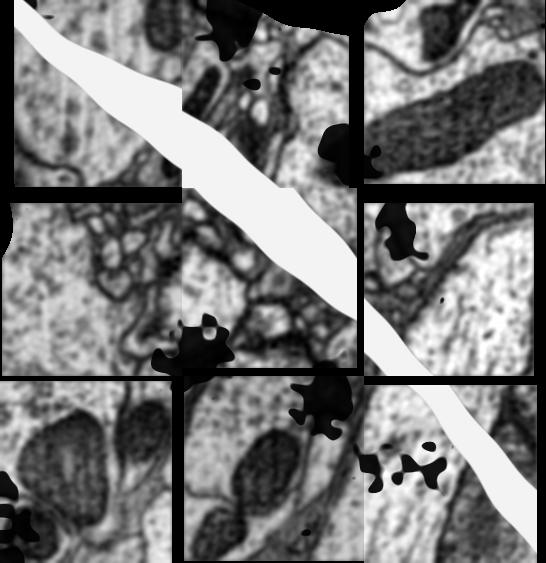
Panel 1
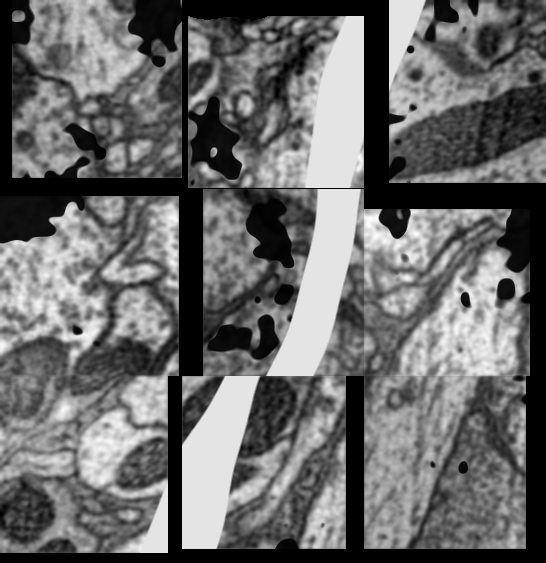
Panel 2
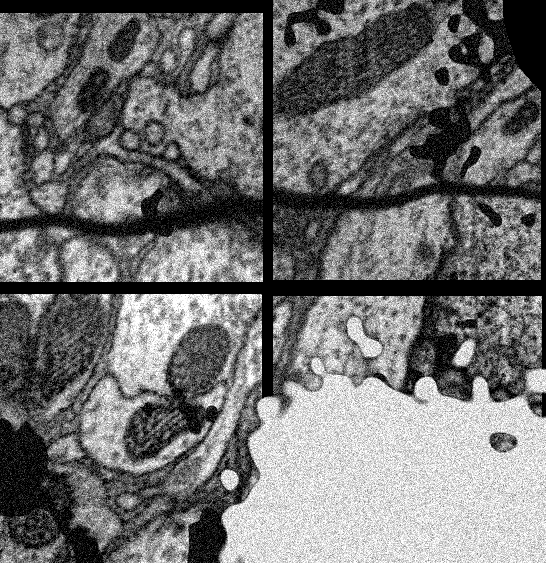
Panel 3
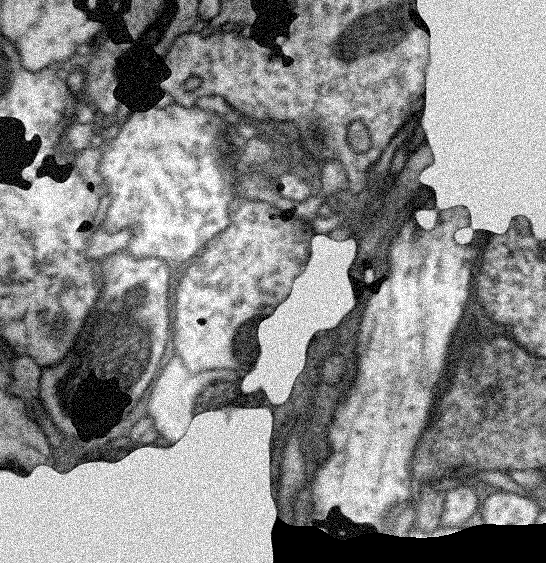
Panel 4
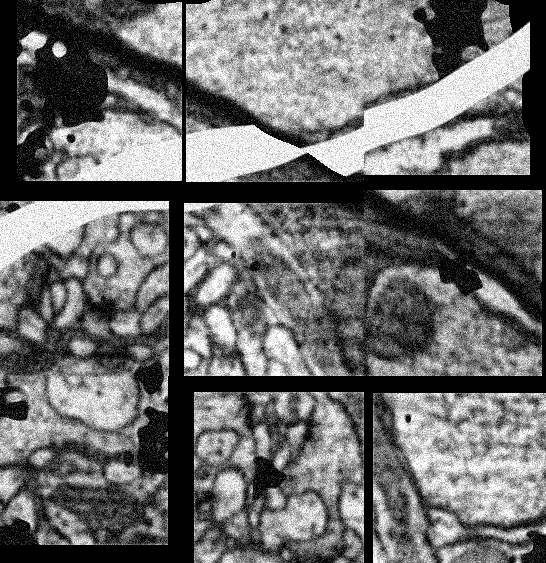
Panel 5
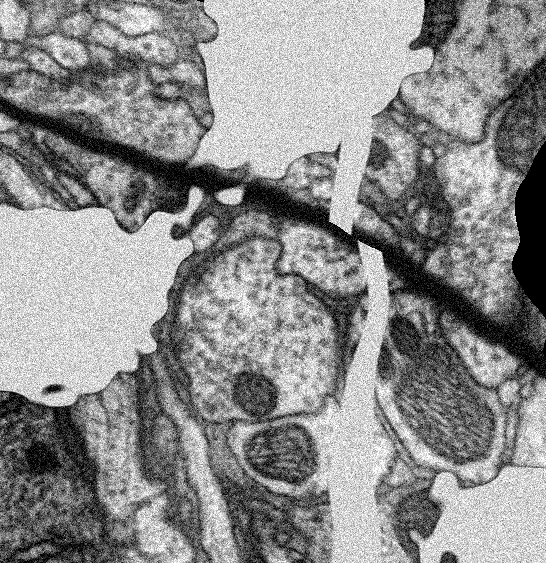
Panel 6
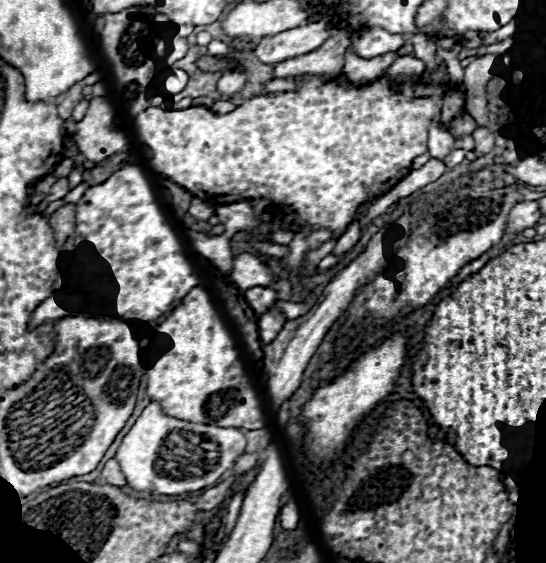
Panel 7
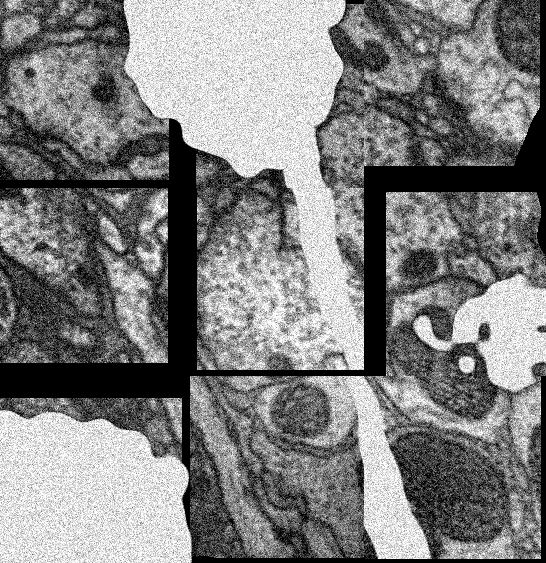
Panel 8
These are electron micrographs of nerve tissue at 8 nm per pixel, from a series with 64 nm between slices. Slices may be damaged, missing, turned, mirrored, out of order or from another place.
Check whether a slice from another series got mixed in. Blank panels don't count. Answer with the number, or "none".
5

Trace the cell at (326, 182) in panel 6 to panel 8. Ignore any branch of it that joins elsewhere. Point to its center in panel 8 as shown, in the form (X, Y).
(365, 93)

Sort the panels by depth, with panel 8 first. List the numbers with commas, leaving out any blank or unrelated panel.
8, 7, 6, 4, 3, 2, 1

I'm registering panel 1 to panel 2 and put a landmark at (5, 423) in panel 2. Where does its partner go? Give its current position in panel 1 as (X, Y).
(67, 515)

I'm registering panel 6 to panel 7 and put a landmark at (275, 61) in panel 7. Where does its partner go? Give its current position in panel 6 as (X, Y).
(156, 67)

